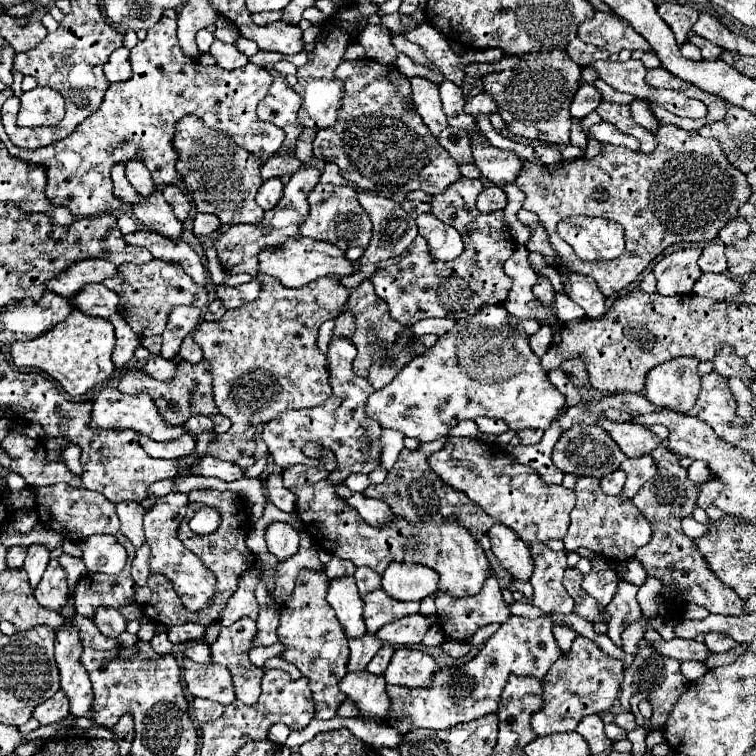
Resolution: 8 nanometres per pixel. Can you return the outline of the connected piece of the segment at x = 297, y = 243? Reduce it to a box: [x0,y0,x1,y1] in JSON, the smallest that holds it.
[259,238,353,288]

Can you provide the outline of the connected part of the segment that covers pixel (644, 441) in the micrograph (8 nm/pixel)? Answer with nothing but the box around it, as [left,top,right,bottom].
[597,420,659,458]

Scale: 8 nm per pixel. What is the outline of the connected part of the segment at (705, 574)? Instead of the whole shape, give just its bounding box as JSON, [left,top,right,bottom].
[633,446,745,616]

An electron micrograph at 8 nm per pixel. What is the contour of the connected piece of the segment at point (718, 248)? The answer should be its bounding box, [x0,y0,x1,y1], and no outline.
[699,242,727,274]

